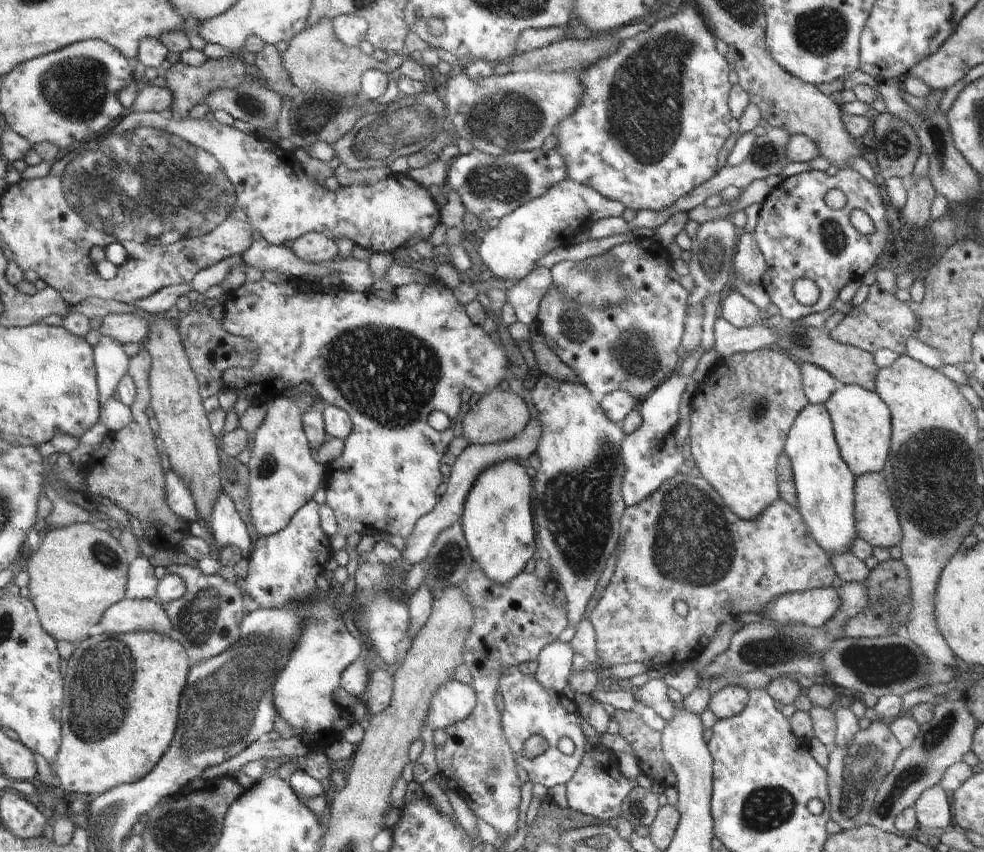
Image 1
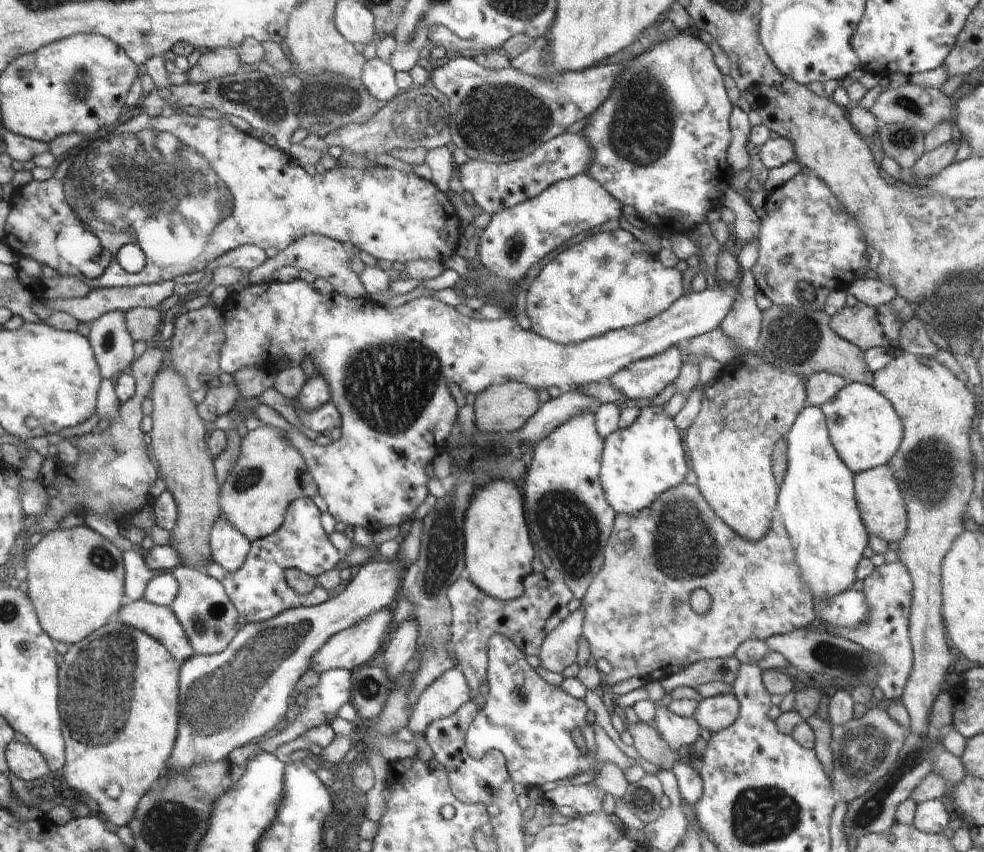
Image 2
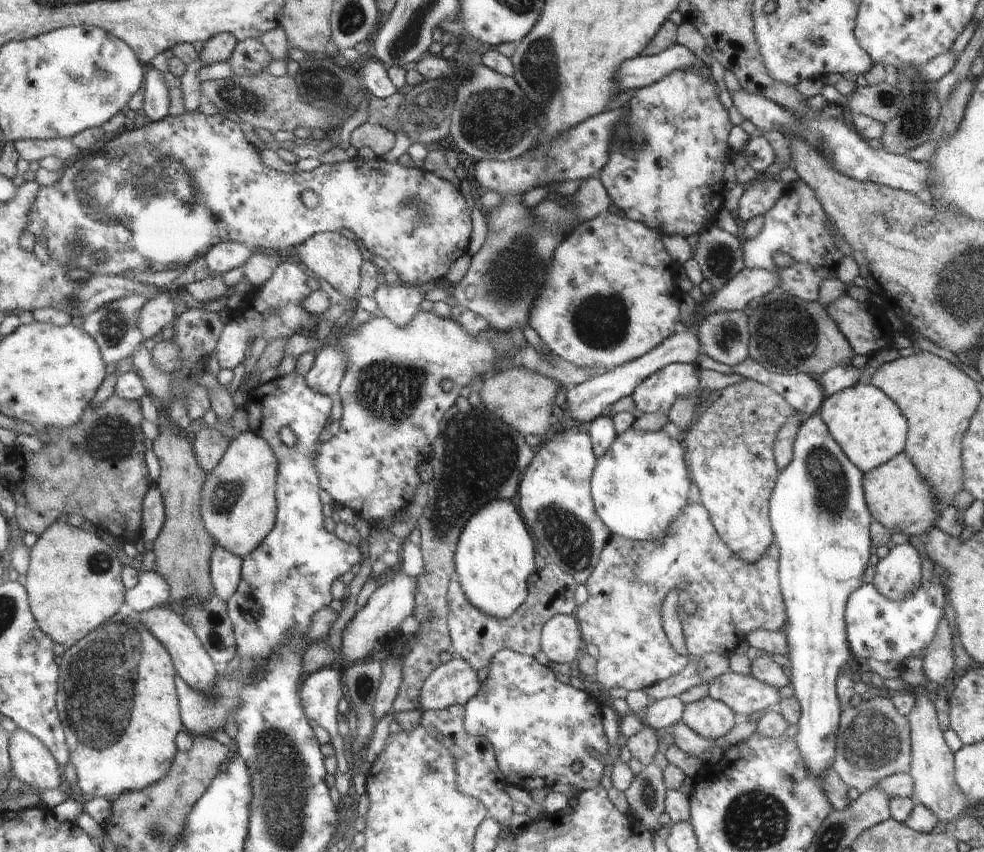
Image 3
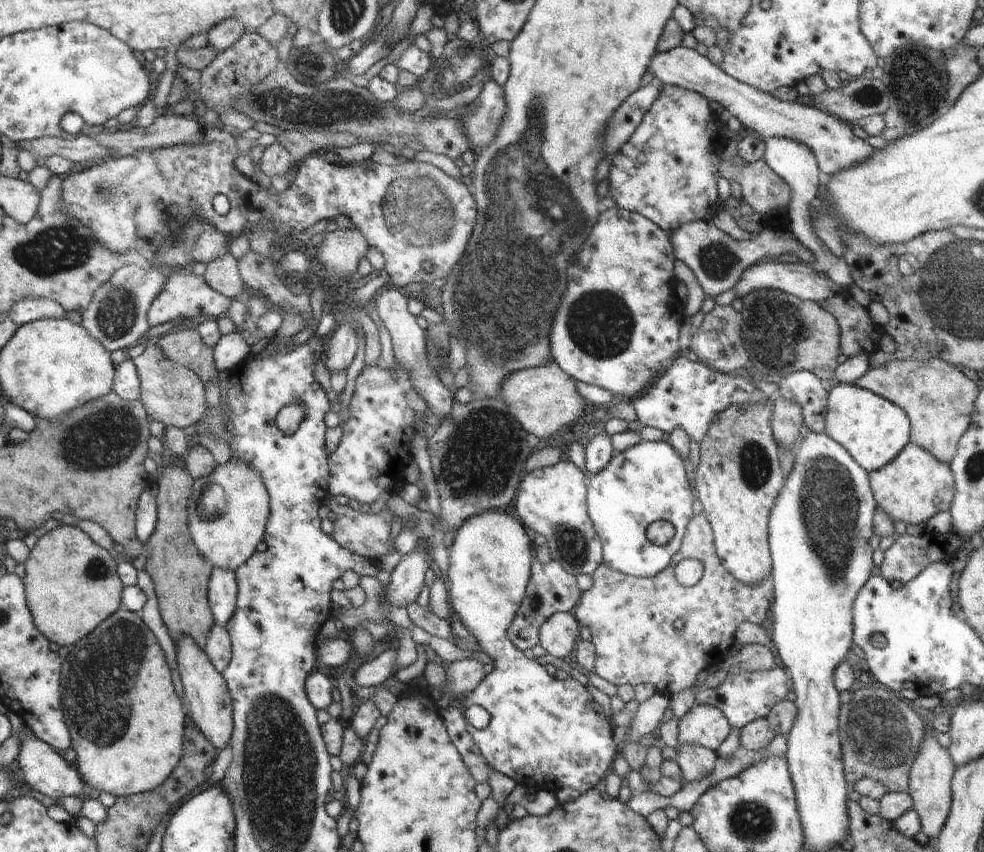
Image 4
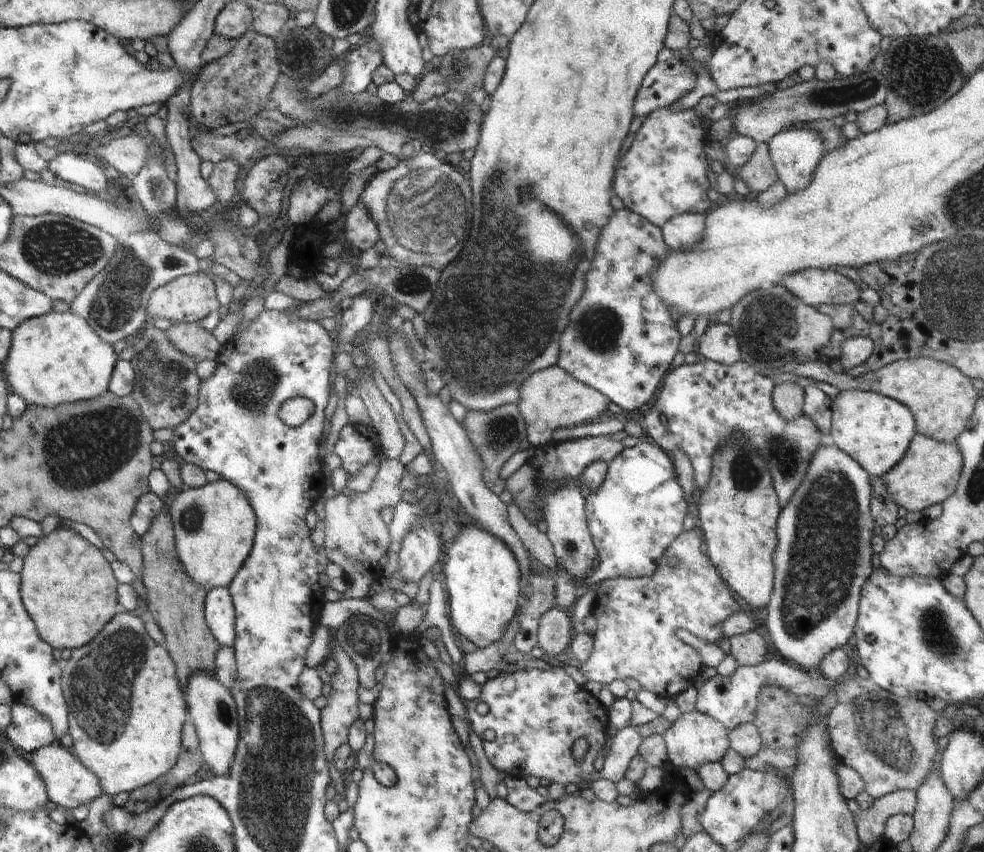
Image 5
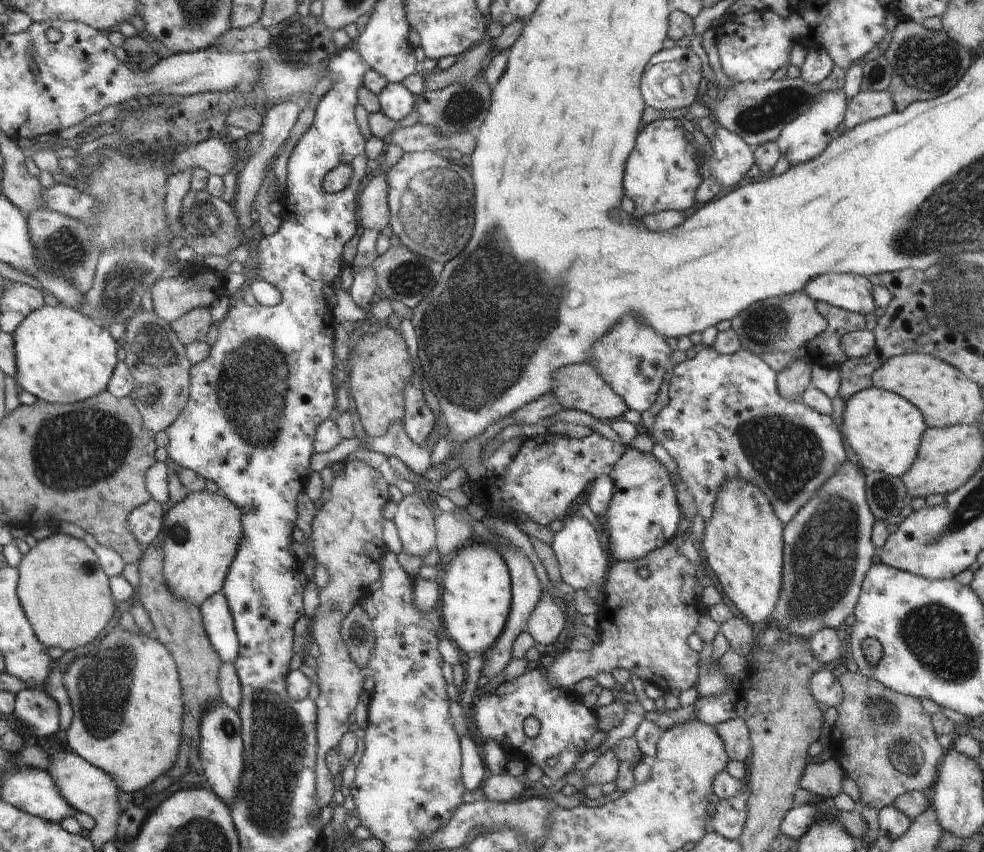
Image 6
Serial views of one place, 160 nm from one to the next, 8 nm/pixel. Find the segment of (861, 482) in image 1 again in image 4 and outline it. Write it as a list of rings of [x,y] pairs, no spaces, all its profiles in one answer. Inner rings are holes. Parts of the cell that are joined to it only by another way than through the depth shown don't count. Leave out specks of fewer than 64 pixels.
[[[908,443],[900,454],[878,470],[869,473],[870,486],[877,506],[895,522],[925,525],[935,514],[949,511],[955,482],[948,463],[941,463],[927,450]]]

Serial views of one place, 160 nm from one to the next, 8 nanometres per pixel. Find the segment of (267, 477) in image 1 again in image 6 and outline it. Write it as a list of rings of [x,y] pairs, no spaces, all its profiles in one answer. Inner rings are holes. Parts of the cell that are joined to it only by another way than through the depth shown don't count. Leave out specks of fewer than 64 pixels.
[[[209,491],[188,492],[163,518],[163,573],[171,591],[182,600],[200,606],[213,594],[220,593],[239,552],[243,538],[241,510],[224,495]]]

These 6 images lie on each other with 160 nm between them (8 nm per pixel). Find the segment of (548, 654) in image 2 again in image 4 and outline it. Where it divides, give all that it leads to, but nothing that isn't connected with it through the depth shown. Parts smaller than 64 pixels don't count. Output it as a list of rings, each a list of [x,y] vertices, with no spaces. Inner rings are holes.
[[[560,611],[548,617],[539,630],[544,650],[558,658],[568,658],[580,639],[580,624],[572,612]]]

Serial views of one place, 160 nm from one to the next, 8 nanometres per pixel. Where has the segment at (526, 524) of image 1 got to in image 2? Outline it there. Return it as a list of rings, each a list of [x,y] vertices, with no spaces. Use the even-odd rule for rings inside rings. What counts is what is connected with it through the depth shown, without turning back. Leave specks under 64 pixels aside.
[[[492,479],[478,487],[471,496],[463,525],[465,536],[465,575],[484,593],[491,597],[514,601],[526,590],[526,578],[532,572],[534,548],[524,520],[524,504],[518,484],[514,480]]]

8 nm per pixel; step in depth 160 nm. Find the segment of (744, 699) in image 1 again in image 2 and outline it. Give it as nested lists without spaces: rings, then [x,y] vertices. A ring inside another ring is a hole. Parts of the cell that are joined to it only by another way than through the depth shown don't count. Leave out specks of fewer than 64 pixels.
[[[730,691],[700,700],[692,717],[702,728],[713,733],[734,724],[739,718],[741,708],[740,699]]]

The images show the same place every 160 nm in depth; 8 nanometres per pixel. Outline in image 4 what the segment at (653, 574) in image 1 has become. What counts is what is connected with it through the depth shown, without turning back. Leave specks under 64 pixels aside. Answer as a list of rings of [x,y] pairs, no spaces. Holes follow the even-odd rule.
[[[703,512],[692,518],[679,552],[675,554],[671,564],[654,577],[627,575],[604,562],[591,575],[592,587],[581,593],[579,603],[572,613],[580,626],[591,630],[591,641],[596,653],[594,672],[614,686],[651,684],[656,692],[668,698],[684,688],[690,688],[700,670],[710,667],[710,664],[714,669],[726,658],[728,650],[736,643],[735,634],[743,622],[761,625],[764,620],[770,619],[771,604],[775,598],[774,579],[771,576],[764,577],[763,581],[758,581],[755,585],[747,585],[727,570],[715,551],[714,531]],[[685,558],[696,558],[704,569],[702,578],[691,587],[681,586],[674,578],[674,567]],[[678,618],[684,621],[680,632],[676,632],[672,626],[672,622]]]

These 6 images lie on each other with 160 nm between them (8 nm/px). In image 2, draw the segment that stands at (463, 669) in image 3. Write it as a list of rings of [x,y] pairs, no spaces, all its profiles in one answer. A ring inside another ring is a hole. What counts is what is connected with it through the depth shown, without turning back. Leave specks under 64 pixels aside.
[[[457,668],[447,670],[417,698],[411,712],[409,729],[424,734],[434,721],[452,716],[471,698],[471,687]]]

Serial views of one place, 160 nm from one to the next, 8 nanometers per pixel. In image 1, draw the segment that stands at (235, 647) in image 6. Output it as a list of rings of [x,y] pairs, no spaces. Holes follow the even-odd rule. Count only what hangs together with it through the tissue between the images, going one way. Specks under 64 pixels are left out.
[[[224,491],[216,501],[209,523],[214,538],[214,551],[226,545],[239,549],[242,558],[248,558],[253,548],[253,539],[246,522],[239,515],[233,499]]]

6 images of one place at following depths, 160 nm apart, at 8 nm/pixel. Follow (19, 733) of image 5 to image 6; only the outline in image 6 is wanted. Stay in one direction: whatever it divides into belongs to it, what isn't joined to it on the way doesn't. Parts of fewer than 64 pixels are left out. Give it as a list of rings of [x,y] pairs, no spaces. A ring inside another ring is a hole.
[[[22,689],[15,696],[11,719],[19,727],[26,726],[32,736],[48,738],[59,729],[59,706],[44,690]]]

